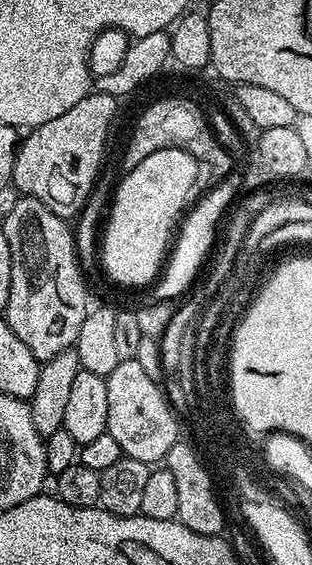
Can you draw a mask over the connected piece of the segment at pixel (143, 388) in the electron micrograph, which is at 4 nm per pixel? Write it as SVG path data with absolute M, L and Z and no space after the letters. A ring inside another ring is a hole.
M135 358L120 360L117 368L106 375L109 392L109 420L107 433L121 444L124 455L133 460L148 464L159 464L164 461L178 440L180 419L177 417L164 387L156 379L146 375L141 364Z

